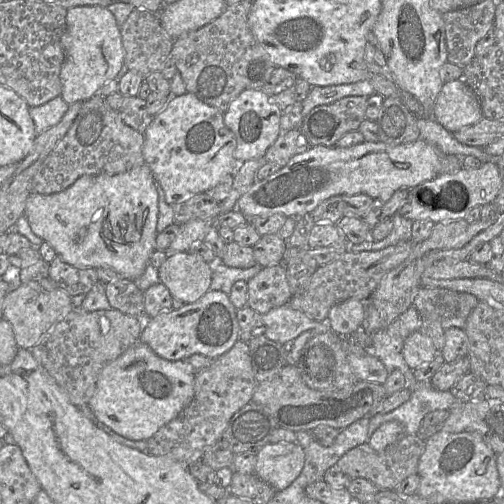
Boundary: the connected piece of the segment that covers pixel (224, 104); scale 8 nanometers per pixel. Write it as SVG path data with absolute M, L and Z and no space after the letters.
M249 1L227 6L224 12L212 22L174 39L170 53L170 58L175 62L177 71L181 74L187 91L223 113L228 110L231 102L244 90L261 90L276 67L271 62L266 51L257 43L250 30L248 17L251 7L252 2Z

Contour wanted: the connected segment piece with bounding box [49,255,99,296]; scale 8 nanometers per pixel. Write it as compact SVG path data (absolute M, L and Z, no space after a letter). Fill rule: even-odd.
M58 255L49 263L49 273L57 287L70 296L86 295L99 281L94 268L76 268L65 263Z

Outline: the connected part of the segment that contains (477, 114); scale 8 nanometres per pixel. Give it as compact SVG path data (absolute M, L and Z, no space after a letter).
M462 79L444 83L434 105L434 118L444 128L454 133L483 117L478 97Z

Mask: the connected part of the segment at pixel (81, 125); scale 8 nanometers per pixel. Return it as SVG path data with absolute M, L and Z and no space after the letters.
M96 94L82 102L81 108L65 136L56 144L43 160L30 183L30 193L49 195L61 192L70 187L84 175L117 175L145 164L143 158L143 133L126 125L118 111L113 110L105 97Z

